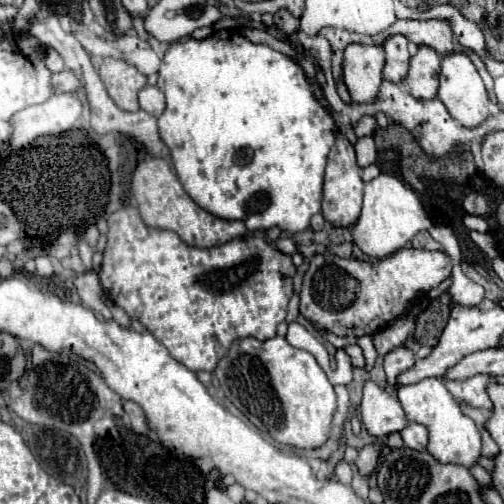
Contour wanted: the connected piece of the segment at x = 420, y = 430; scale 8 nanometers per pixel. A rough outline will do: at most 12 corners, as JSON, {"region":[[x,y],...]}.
{"region":[[409,422],[401,430],[407,448],[425,452],[429,432]]}

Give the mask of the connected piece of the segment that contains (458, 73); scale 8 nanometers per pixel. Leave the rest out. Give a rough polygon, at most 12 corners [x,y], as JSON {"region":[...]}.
{"region":[[465,52],[441,58],[439,100],[461,126],[489,116],[485,84]]}

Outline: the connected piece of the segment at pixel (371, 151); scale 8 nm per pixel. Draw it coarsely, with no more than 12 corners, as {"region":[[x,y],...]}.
{"region":[[373,136],[359,138],[355,144],[361,168],[373,164],[377,148]]}

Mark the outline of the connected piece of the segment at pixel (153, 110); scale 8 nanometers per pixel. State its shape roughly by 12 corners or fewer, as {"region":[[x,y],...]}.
{"region":[[157,86],[139,92],[139,106],[159,118],[165,96]]}

